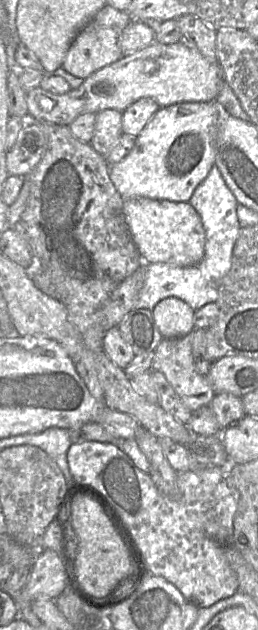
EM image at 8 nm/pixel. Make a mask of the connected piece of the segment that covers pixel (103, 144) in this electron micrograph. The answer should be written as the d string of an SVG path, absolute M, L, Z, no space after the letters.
M106 109L96 114L96 121L90 145L101 155L107 155L122 136L122 112Z

